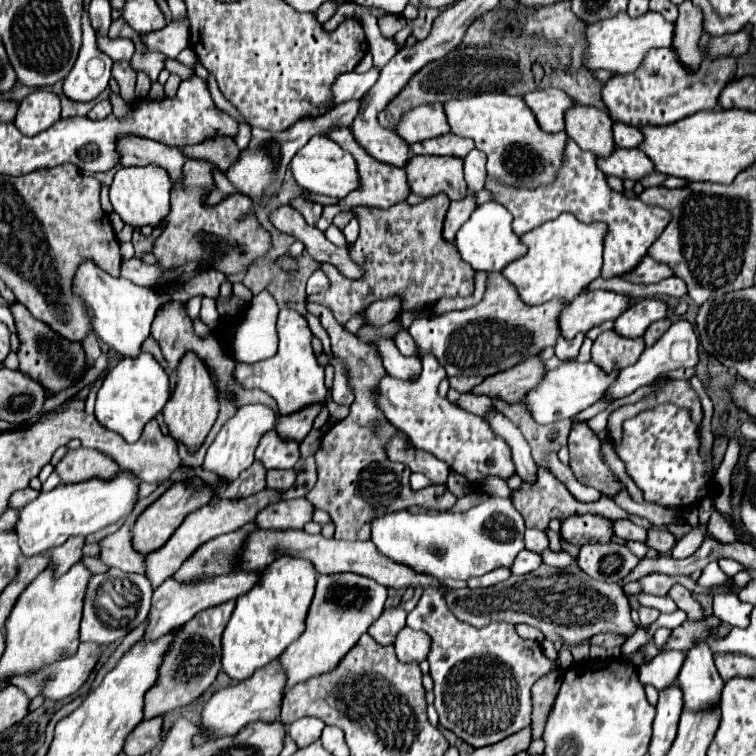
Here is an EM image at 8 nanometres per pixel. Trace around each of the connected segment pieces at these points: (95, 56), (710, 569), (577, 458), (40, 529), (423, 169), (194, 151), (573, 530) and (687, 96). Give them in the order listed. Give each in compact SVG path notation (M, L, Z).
M84 9L82 11L82 49L70 75L64 79L64 95L70 101L78 101L78 103L94 101L108 87L110 69L112 69L112 59L96 47L96 33L92 29L88 15L88 11Z
M713 561L703 569L697 583L701 587L712 587L715 585L724 584L726 581L728 581L728 579L729 577L723 571L721 571L720 567L718 566L718 561Z
M586 423L572 425L568 437L568 449L570 449L570 467L582 485L594 487L596 491L600 491L600 495L608 499L614 499L620 491L626 489L626 485L606 465L602 443L588 429Z
M128 471L118 473L112 481L84 481L66 485L60 483L50 493L40 493L34 501L26 503L18 511L18 521L14 525L14 531L18 535L18 545L24 557L38 555L42 551L54 549L62 545L72 535L90 535L100 531L102 527L116 523L118 519L132 513L136 505L136 491L138 485L134 483L134 477Z
M414 155L406 165L412 193L434 197L444 193L450 201L460 201L468 195L460 157L428 157Z
M226 137L208 139L196 147L188 147L182 151L188 153L188 157L204 159L204 161L216 165L216 169L222 173L226 173L240 157L240 149L236 147L236 143L232 139L226 139Z
M600 515L568 517L562 521L560 535L564 541L578 547L586 543L606 543L612 537L612 521Z
M652 49L646 53L640 67L628 75L614 75L602 87L602 101L608 109L612 121L620 121L632 127L638 125L668 125L672 121L684 119L702 109L714 109L722 89L734 79L736 59L720 57L716 61L702 59L696 73L688 73L676 57L676 51Z

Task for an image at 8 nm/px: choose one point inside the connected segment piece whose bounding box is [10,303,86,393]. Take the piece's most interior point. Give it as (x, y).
(56, 363)

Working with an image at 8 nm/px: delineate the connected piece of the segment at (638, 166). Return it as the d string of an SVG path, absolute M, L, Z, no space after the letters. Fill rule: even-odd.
M614 149L610 157L596 159L598 169L604 175L614 175L620 179L632 179L632 181L640 181L644 175L652 173L652 165L648 165L648 157L644 157L644 153L640 153L640 149Z

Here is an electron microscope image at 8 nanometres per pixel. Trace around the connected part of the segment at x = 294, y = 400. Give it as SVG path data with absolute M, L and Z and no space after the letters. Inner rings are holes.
M290 308L280 309L278 314L278 353L268 361L258 361L256 365L236 365L236 381L248 389L266 391L278 405L280 415L292 415L308 405L326 401L324 369L316 365L316 355L312 351L312 331L306 319Z

